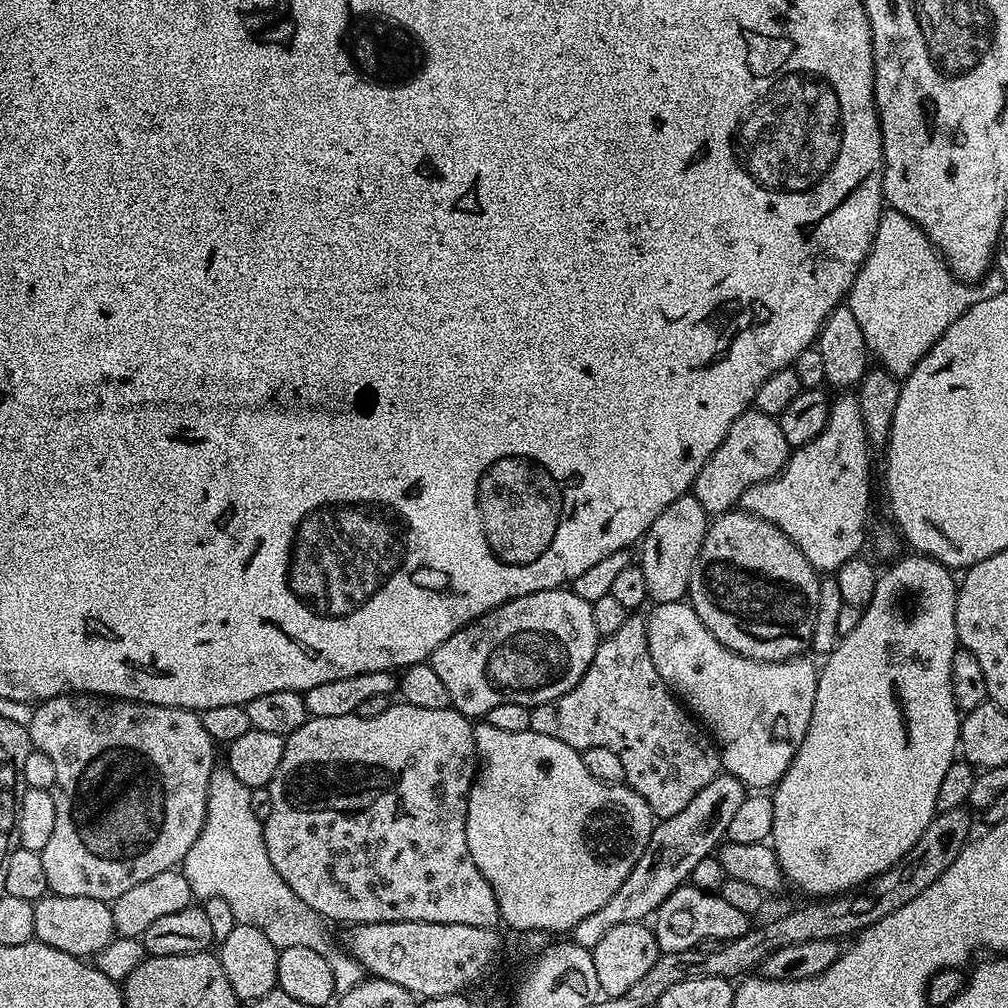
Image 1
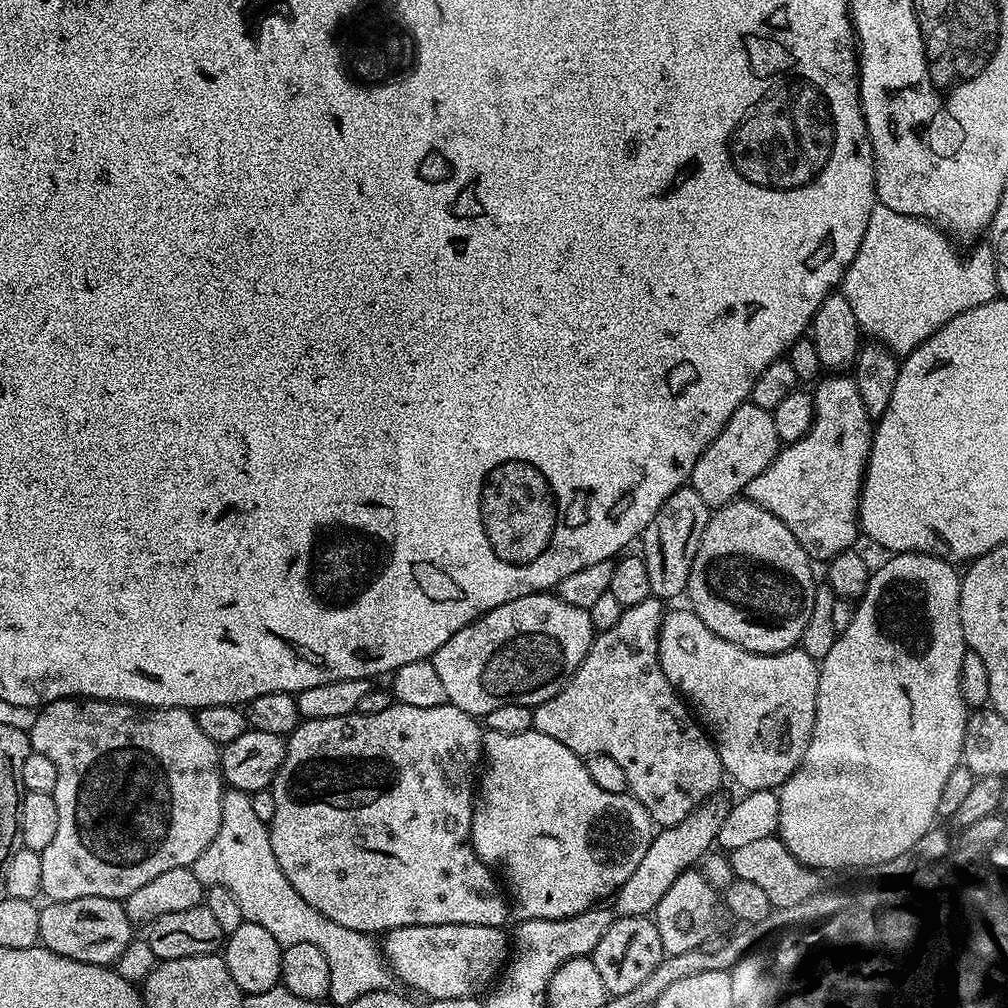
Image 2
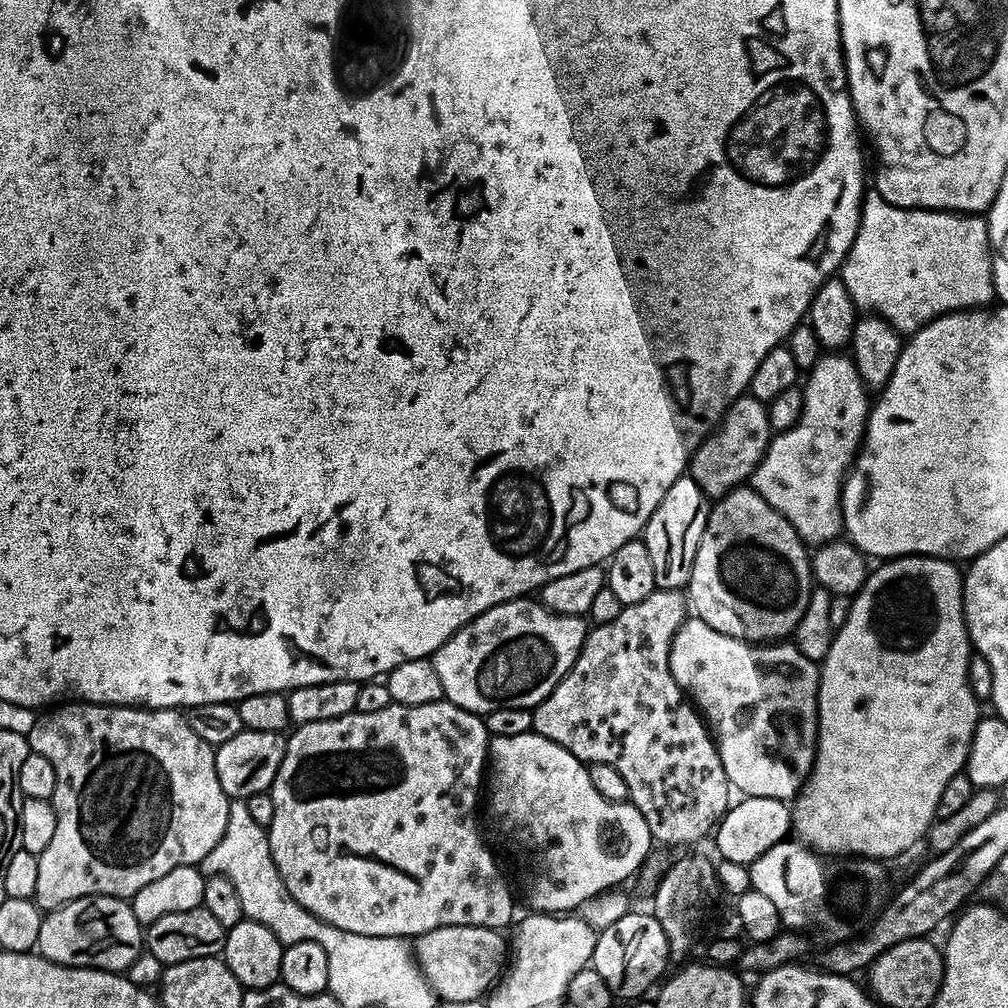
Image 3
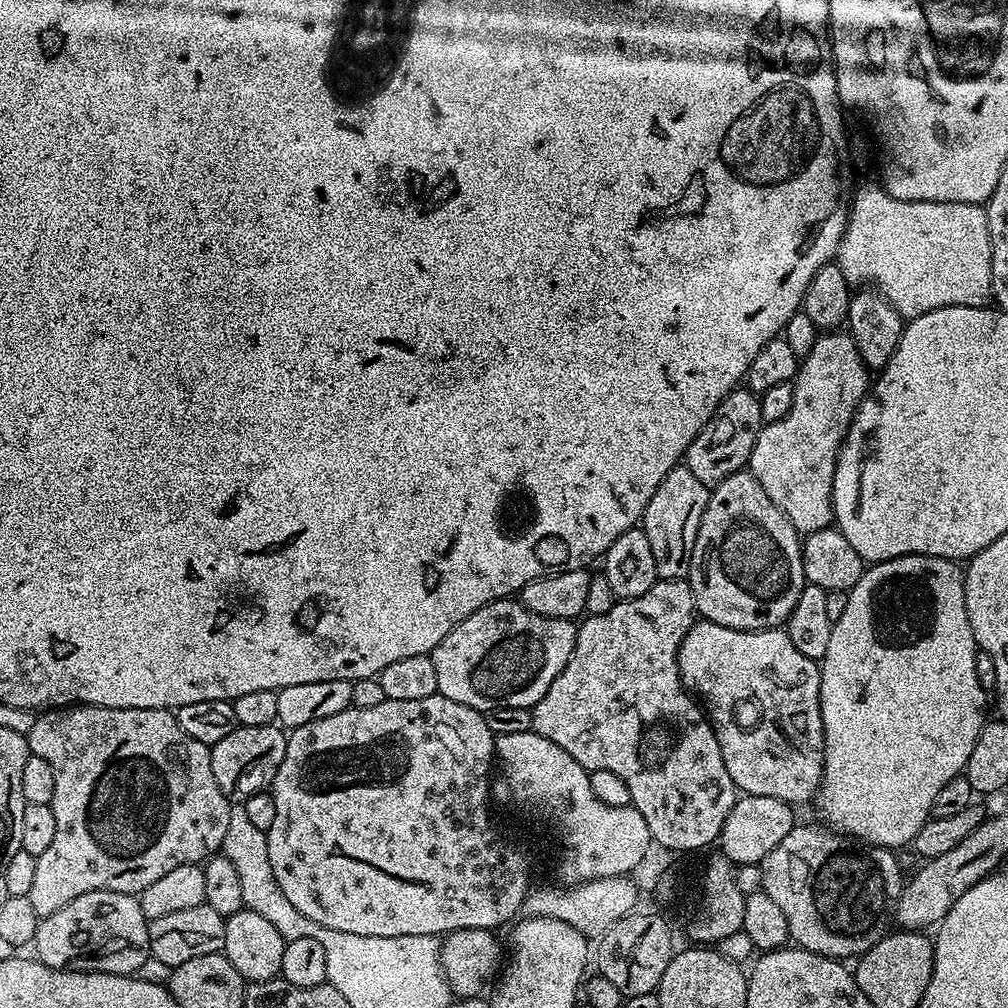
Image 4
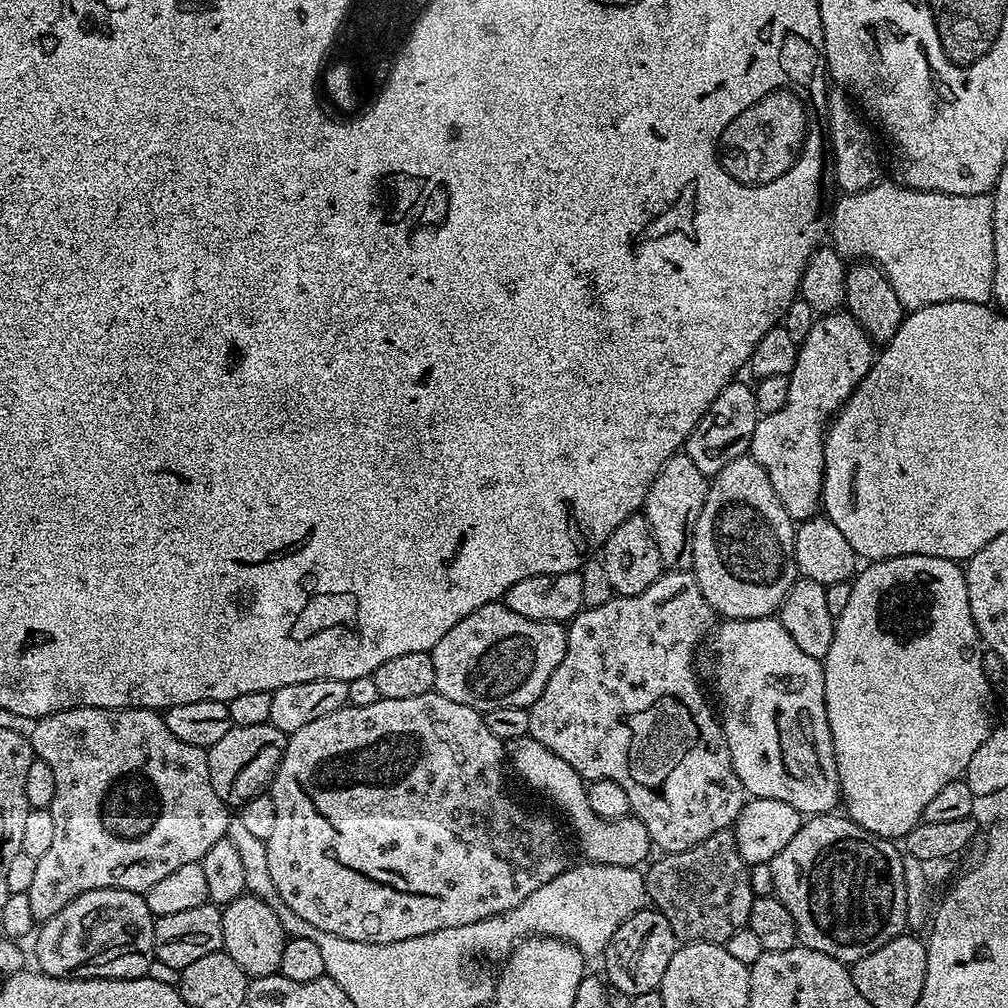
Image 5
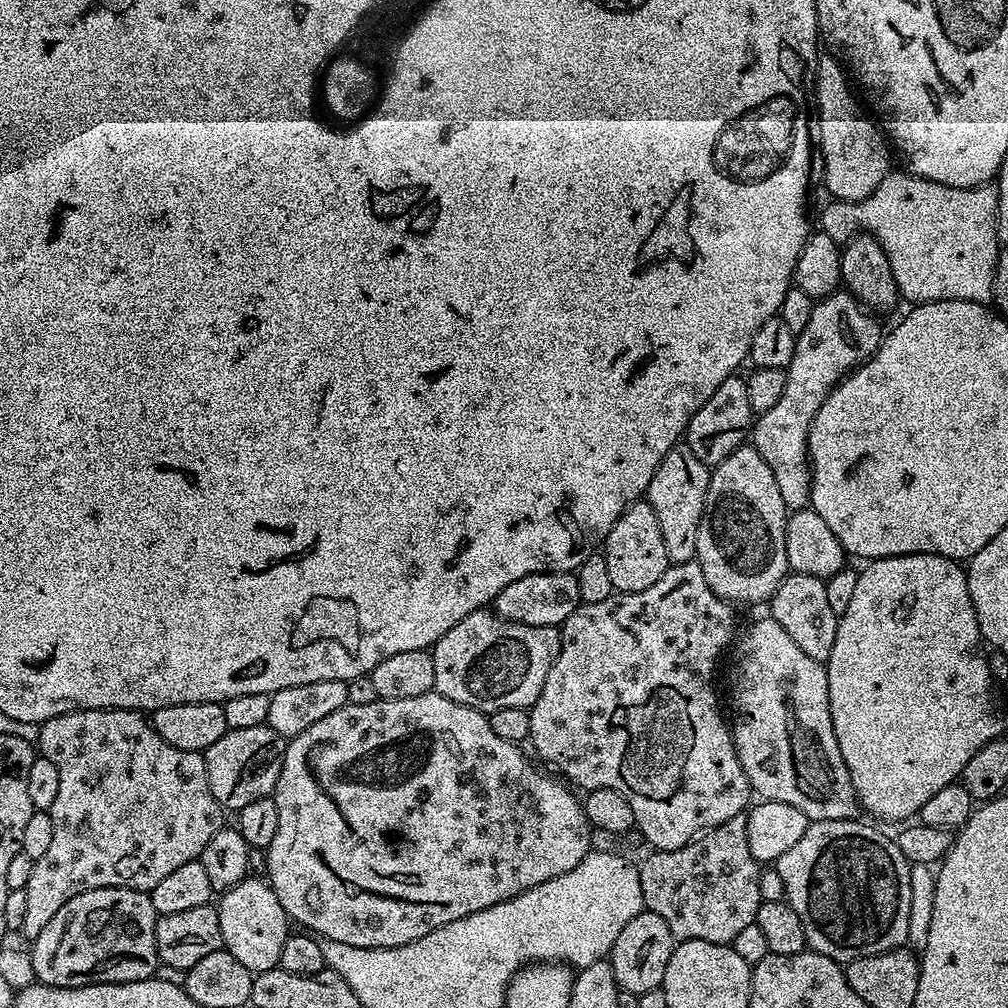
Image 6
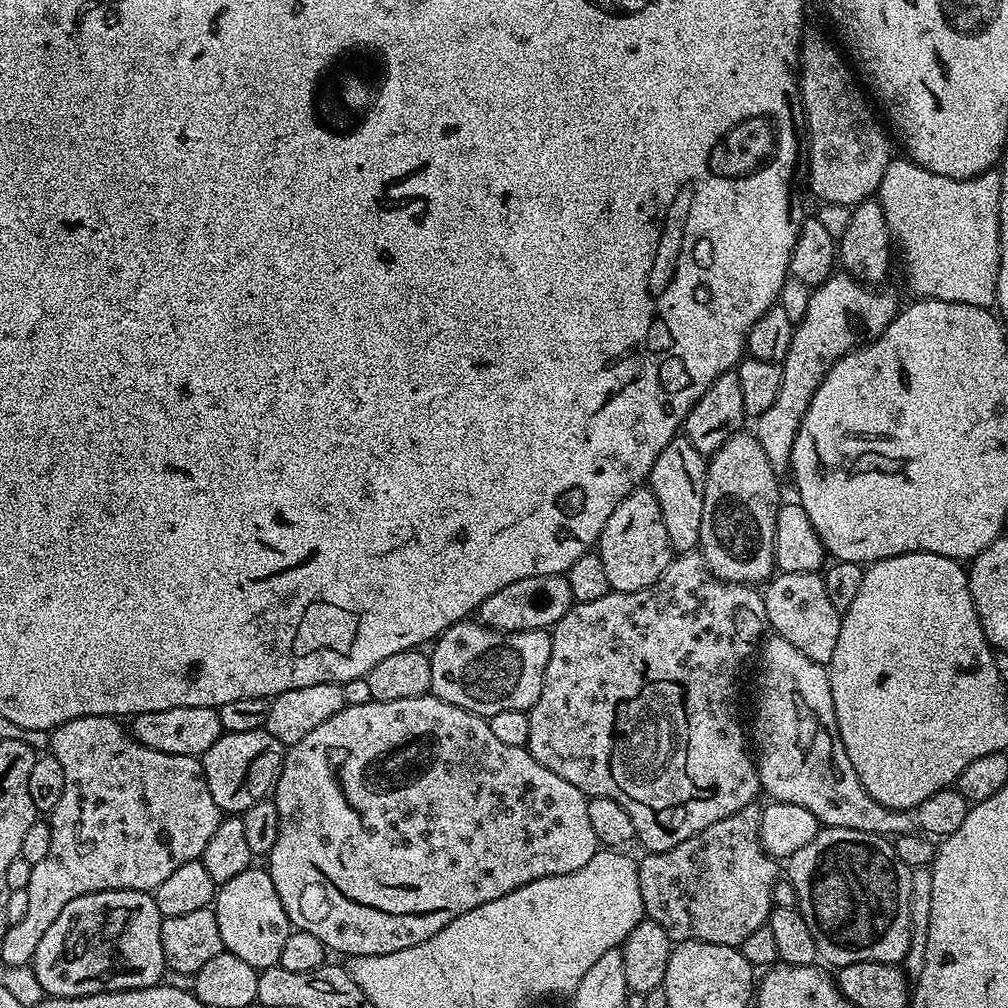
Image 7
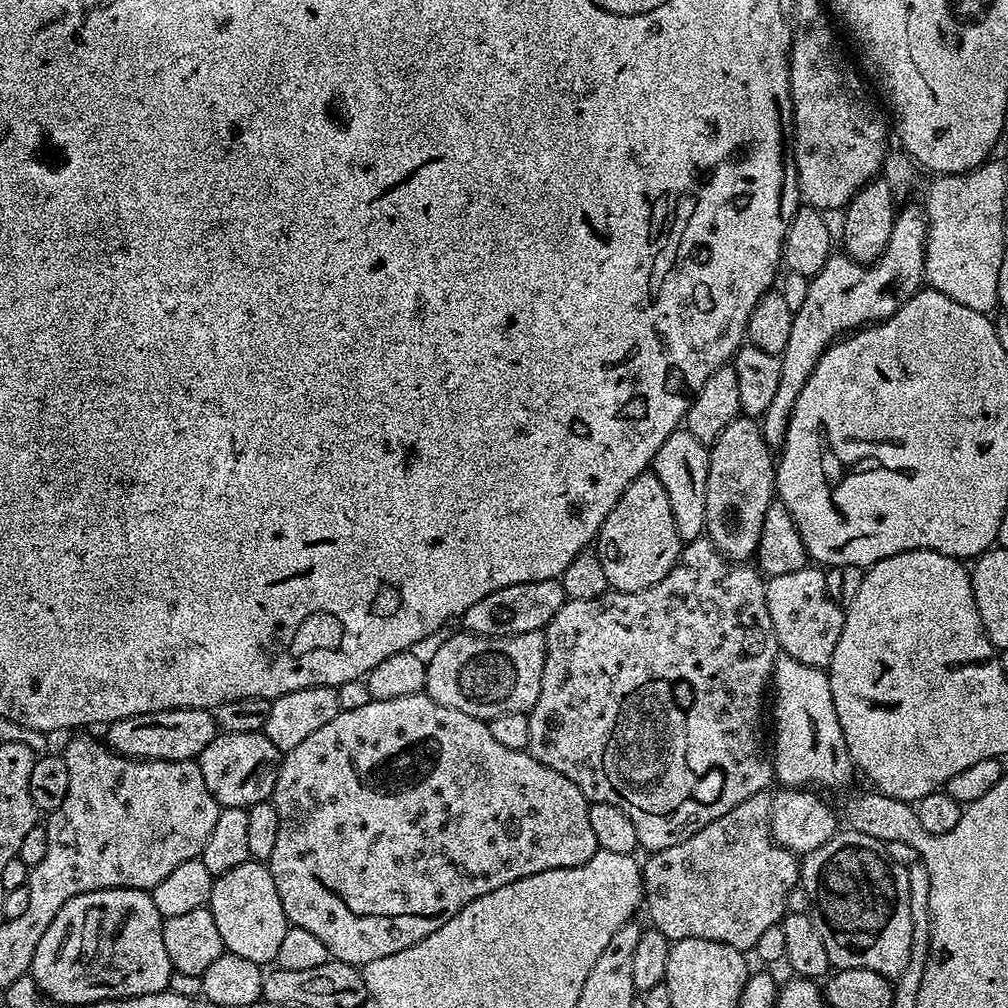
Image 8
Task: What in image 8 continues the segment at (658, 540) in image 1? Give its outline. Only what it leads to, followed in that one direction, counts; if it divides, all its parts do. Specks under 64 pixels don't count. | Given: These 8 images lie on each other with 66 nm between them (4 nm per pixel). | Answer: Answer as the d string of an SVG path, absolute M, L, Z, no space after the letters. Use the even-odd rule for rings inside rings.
M681 426L670 434L670 438L666 438L662 442L662 446L657 448L655 456L651 457L650 460L651 471L656 473L656 477L660 479L662 486L666 486L666 494L670 497L670 510L674 510L674 526L678 526L678 534L680 535L681 541L684 542L698 540L705 535L704 527L706 526L706 474L708 473L708 453L709 449L702 442L698 442L698 438L694 438L694 434L690 434L687 427Z

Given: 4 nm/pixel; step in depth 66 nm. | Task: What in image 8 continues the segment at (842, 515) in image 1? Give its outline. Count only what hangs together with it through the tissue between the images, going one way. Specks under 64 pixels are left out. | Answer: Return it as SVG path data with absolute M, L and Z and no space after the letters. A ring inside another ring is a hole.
M901 207L896 214L890 242L880 259L875 260L872 264L860 264L857 260L850 259L847 254L834 254L828 259L826 266L822 266L820 273L809 279L806 299L802 301L802 306L798 306L798 310L792 313L790 338L786 342L786 350L779 355L782 379L778 382L778 391L774 393L770 407L759 421L760 429L769 446L783 445L784 435L788 430L788 423L794 410L794 402L798 402L798 394L802 394L802 386L806 386L806 378L810 378L814 366L818 366L825 350L845 334L851 334L869 324L890 319L914 293L921 291L926 280L924 275L924 243L927 240L928 225L921 209L919 207Z

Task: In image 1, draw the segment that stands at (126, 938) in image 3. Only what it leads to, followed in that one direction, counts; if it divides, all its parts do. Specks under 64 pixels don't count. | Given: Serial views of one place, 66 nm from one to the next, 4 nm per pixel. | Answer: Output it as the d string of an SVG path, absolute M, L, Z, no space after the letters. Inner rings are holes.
M51 894L34 903L34 930L40 943L81 958L95 958L117 935L111 907L105 901Z

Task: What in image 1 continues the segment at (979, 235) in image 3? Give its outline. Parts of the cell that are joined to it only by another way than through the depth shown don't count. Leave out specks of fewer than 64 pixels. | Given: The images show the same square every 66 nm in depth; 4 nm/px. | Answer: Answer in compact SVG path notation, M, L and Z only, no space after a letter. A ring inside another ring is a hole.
M885 210L880 213L878 230L874 234L872 249L861 266L852 289L846 297L846 307L854 314L858 326L862 326L862 338L866 338L869 353L878 359L879 367L885 368L891 376L903 378L914 370L914 366L942 338L944 331L954 323L972 304L996 296L1005 291L1006 277L998 270L992 270L984 279L968 283L956 279L952 269L944 263L939 252L928 240L927 234L906 214Z

